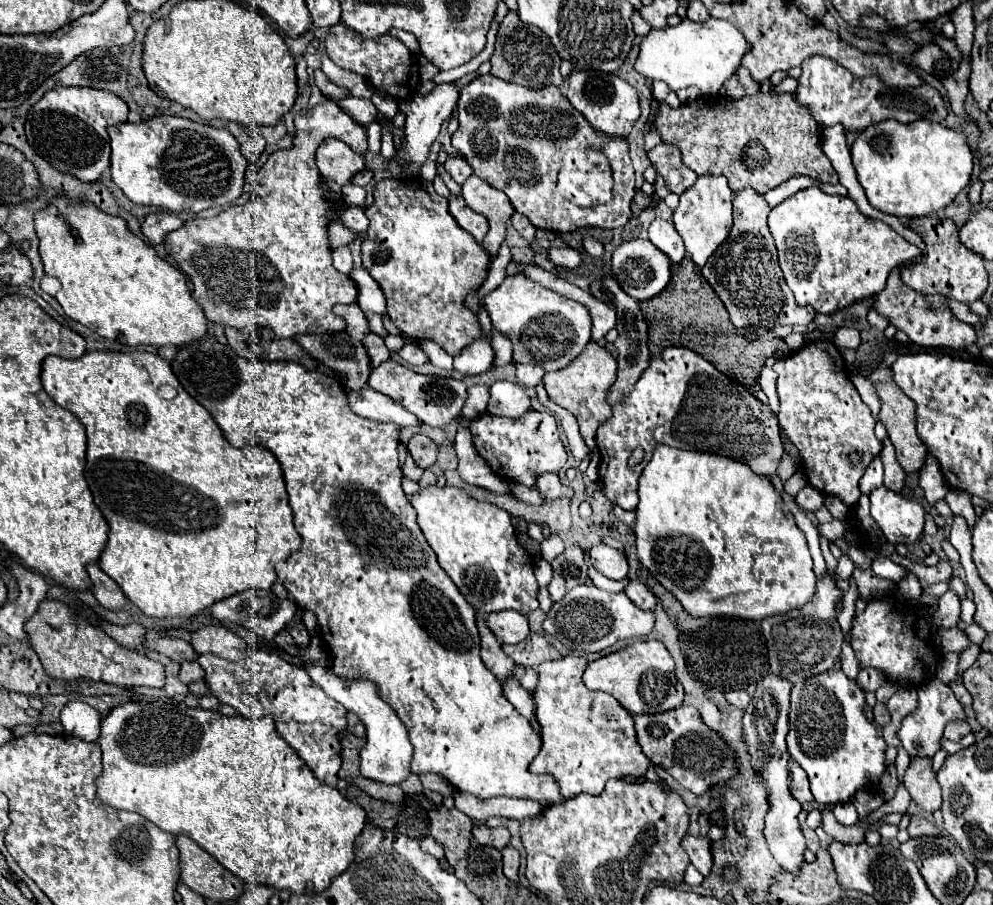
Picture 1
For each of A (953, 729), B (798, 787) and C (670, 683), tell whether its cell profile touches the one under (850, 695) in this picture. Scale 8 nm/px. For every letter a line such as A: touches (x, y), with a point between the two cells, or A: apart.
A: apart
B: touches (807, 777)
C: apart

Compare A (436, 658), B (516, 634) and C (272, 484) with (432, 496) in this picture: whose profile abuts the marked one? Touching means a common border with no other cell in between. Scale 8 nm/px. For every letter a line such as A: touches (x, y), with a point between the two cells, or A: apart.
A: touches (437, 559)
B: touches (506, 610)
C: apart

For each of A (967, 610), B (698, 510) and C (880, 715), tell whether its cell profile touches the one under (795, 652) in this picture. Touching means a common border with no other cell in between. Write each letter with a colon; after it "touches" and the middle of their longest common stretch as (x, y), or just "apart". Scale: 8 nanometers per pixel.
A: apart
B: touches (795, 607)
C: apart

